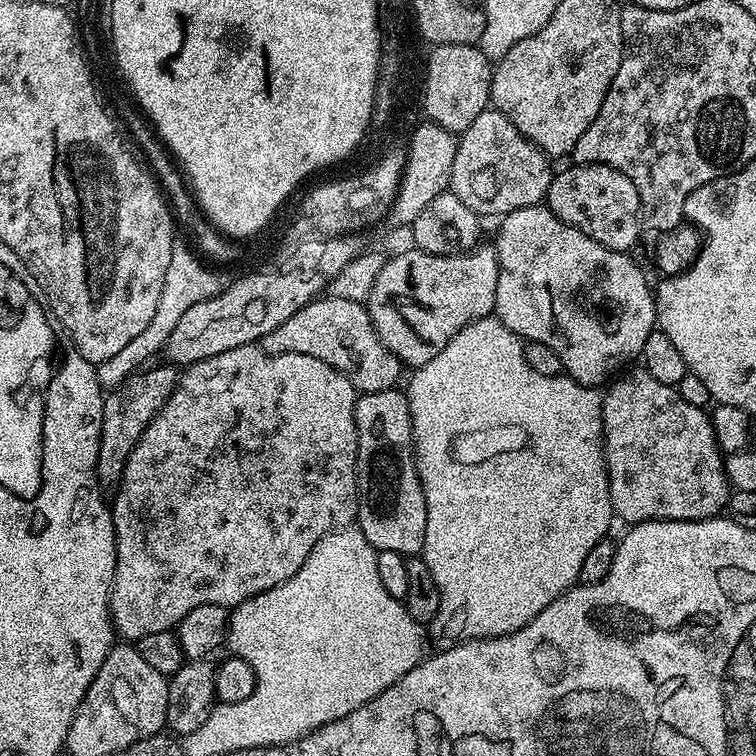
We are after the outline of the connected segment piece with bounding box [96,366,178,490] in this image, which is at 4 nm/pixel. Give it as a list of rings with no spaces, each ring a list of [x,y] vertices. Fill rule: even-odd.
[[[145,367],[128,377],[116,388],[111,389],[104,397],[104,409],[102,410],[102,434],[98,446],[98,482],[101,489],[115,490],[120,487],[120,479],[126,470],[126,462],[146,426],[158,414],[158,410],[170,399],[176,389],[178,372],[175,367],[164,368]]]

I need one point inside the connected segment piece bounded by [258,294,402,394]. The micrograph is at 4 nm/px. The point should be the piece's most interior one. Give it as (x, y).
(341, 333)

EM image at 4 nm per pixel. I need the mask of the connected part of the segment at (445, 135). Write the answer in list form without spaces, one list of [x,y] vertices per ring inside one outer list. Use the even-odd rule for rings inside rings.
[[[431,122],[423,123],[413,130],[412,137],[406,141],[408,157],[406,158],[404,175],[400,178],[400,189],[396,192],[396,201],[392,203],[392,211],[390,213],[390,220],[393,225],[411,225],[412,220],[418,218],[418,214],[422,214],[422,210],[426,210],[426,206],[430,206],[430,202],[434,202],[434,198],[438,198],[440,192],[449,191],[451,170],[454,165],[458,141],[457,133]]]

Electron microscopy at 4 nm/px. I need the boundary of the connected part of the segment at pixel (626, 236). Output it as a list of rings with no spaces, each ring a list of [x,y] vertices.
[[[572,164],[551,177],[546,207],[559,220],[582,230],[594,242],[615,252],[629,253],[641,239],[642,209],[634,182],[608,164]]]

